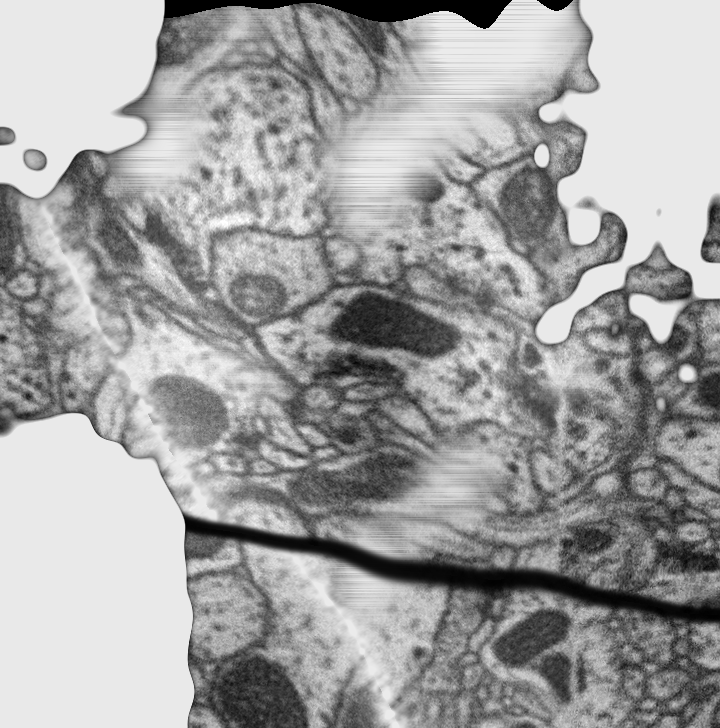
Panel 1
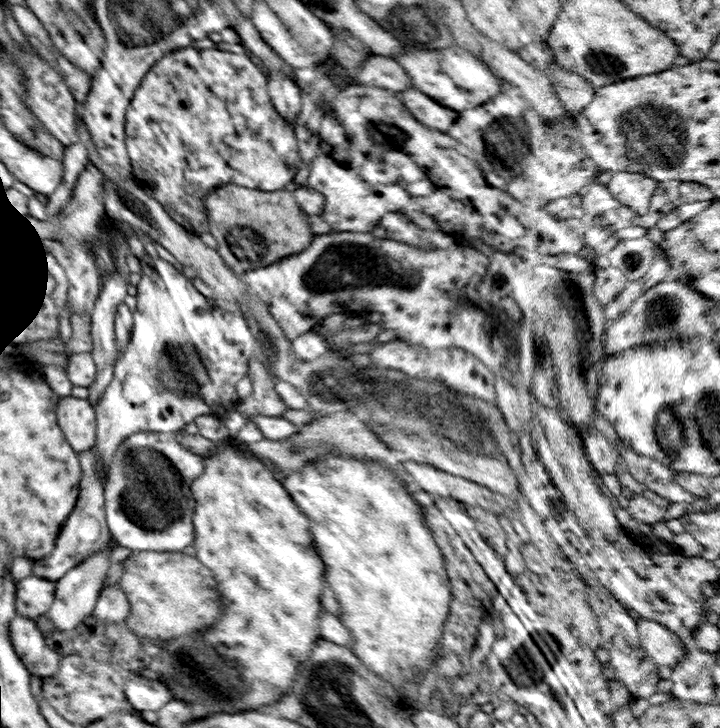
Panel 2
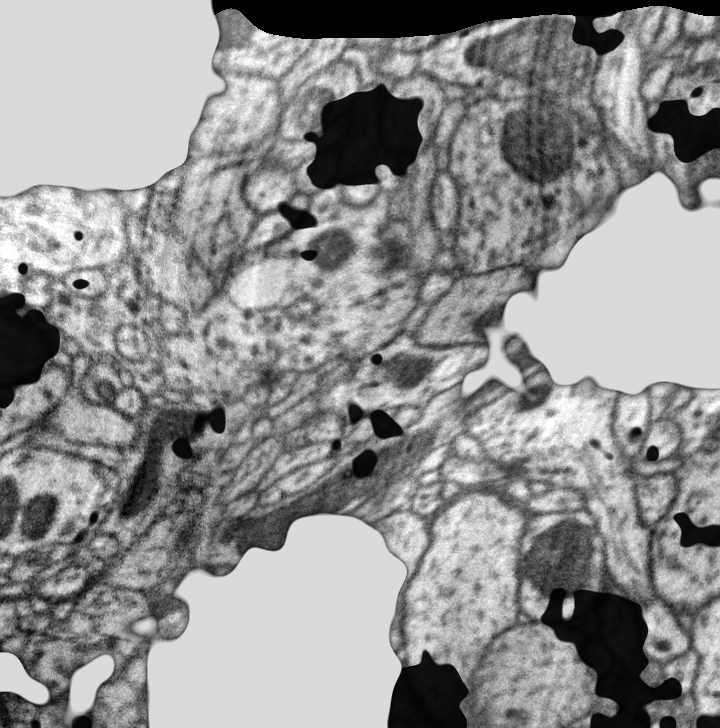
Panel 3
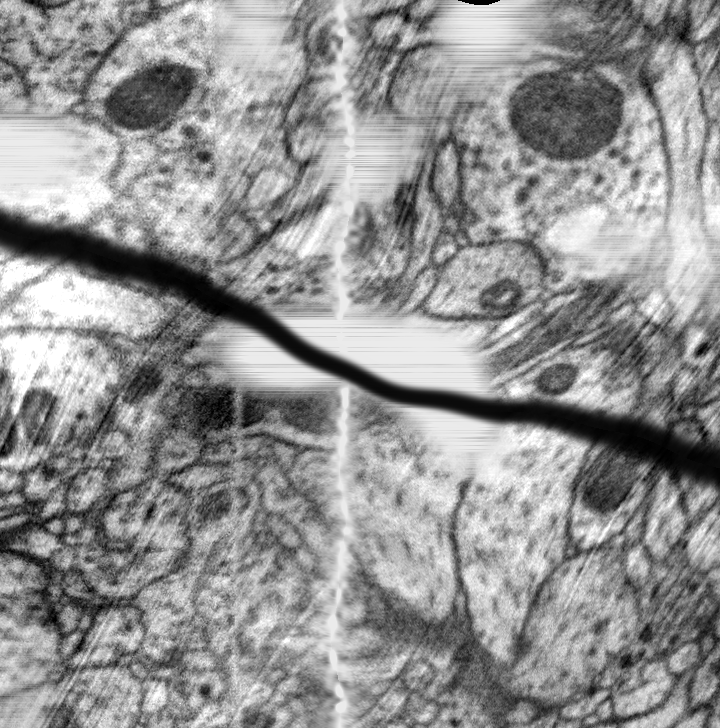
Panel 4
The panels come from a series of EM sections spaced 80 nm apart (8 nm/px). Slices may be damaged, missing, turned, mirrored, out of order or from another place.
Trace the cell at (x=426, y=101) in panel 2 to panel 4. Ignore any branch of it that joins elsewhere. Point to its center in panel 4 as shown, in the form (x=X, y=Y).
(x=313, y=180)

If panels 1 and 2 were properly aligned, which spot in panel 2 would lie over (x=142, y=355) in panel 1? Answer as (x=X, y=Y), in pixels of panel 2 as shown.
(x=149, y=302)

